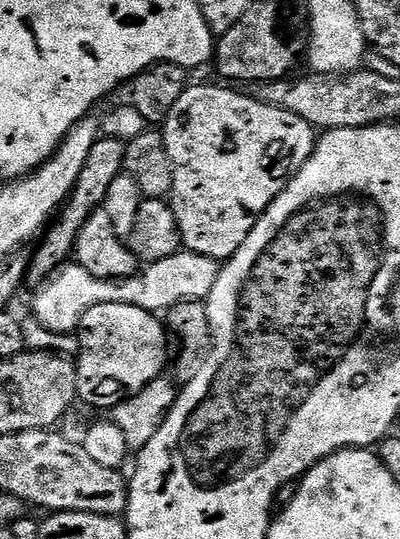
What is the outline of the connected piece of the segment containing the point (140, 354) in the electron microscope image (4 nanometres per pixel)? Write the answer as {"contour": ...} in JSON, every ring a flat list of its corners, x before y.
{"contour":[[107,302,99,306,91,306,91,310,83,314,76,336,77,344,81,347,77,356,75,355,77,395,82,405,85,403,93,408,111,410,116,404,121,404,127,398,139,394,143,386,147,386,155,377,166,371,165,340,167,341,167,333,164,323,154,313,134,304]]}

